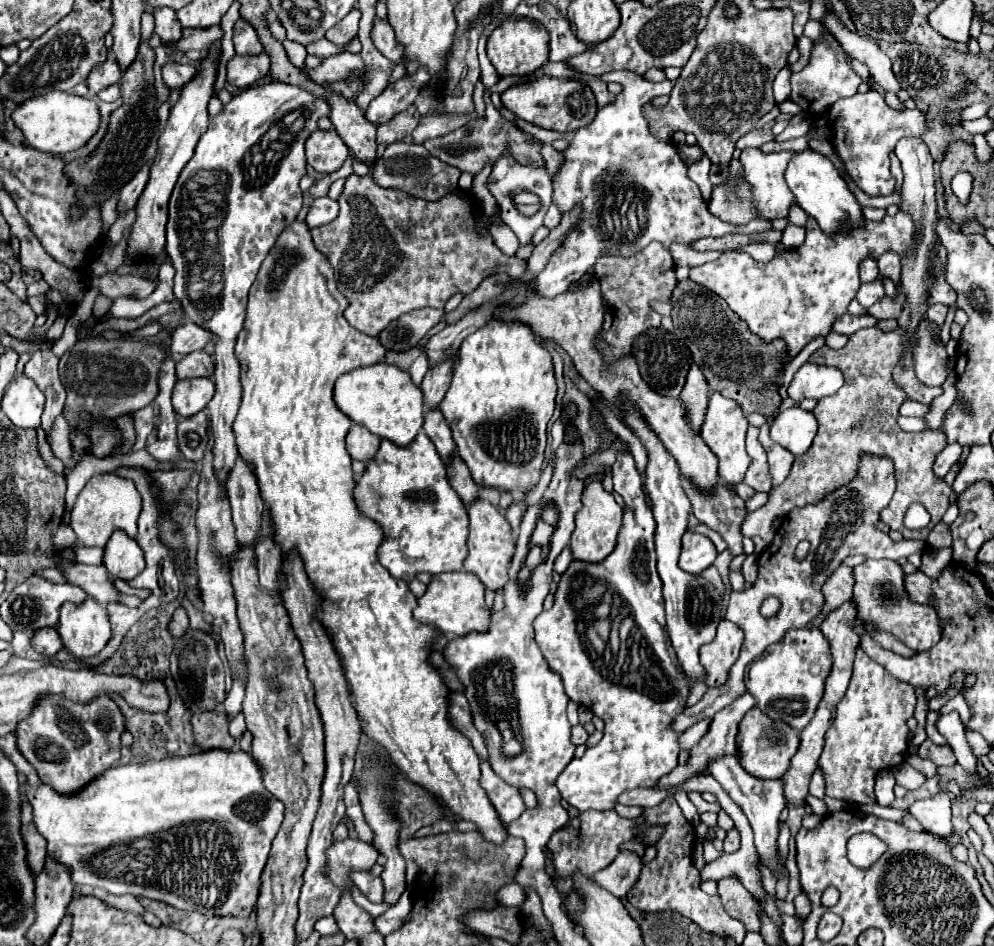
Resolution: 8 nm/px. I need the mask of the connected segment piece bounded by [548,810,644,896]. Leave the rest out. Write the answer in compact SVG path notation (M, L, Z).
M588 810L584 814L578 814L558 832L554 832L548 842L548 848L554 852L554 868L558 874L556 888L560 890L560 894L568 896L572 892L574 870L582 870L584 876L592 876L598 870L612 864L612 860L620 852L620 844L636 838L636 826L642 822L644 822L642 818L636 818L636 820L620 818L614 810L604 810L604 812Z

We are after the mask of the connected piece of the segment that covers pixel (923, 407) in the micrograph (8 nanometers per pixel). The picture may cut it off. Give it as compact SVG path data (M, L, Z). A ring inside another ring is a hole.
M908 400L906 404L902 404L900 414L902 416L926 416L928 414L928 404L920 404L920 402Z

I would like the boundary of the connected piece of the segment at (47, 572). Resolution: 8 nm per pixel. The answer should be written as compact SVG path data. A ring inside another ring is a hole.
M47 568L35 572L37 576L42 576L54 583L66 583L62 573L57 568Z

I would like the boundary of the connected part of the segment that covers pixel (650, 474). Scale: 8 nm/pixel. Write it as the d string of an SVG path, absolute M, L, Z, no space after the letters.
M632 404L620 406L626 424L638 434L648 450L648 466L646 466L646 490L652 498L652 510L656 518L656 556L658 556L658 572L664 582L664 604L666 604L666 622L668 622L668 636L672 648L676 650L680 668L688 674L688 680L704 682L706 670L698 660L698 650L702 644L708 644L716 636L718 622L722 616L722 594L700 574L688 574L680 570L678 556L680 556L680 540L688 528L688 514L690 514L690 500L682 490L680 484L680 468L676 460L666 452L660 444L658 436L648 428L644 418L640 418L638 408Z

